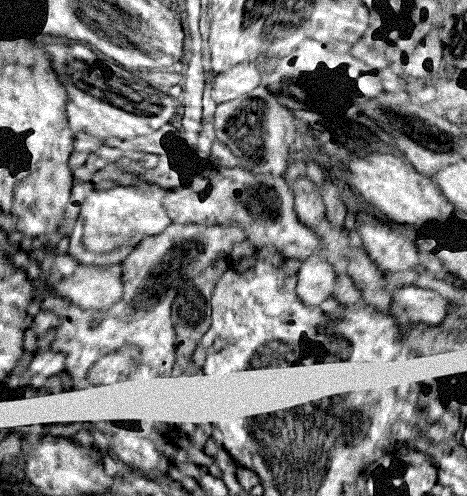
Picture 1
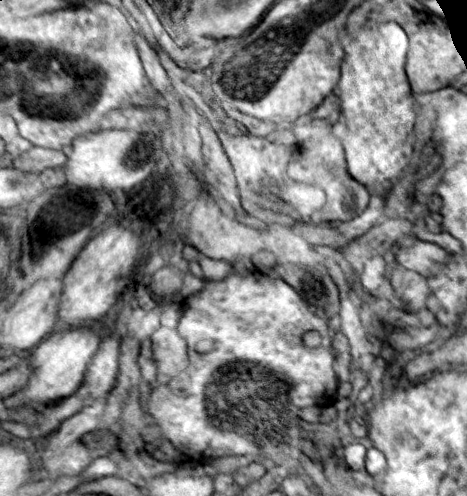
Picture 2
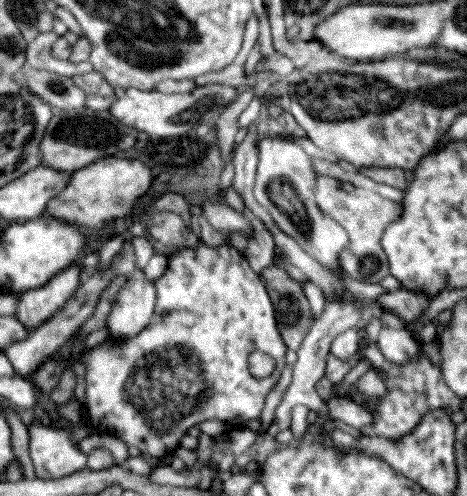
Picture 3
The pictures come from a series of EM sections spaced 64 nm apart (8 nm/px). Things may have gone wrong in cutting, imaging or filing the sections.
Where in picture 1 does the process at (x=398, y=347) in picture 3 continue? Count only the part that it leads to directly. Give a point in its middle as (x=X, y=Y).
(x=48, y=364)

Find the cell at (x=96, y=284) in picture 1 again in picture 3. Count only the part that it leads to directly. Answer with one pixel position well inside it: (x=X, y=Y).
(x=344, y=345)

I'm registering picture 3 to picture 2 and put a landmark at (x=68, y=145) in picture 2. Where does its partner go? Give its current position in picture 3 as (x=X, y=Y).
(x=123, y=87)

